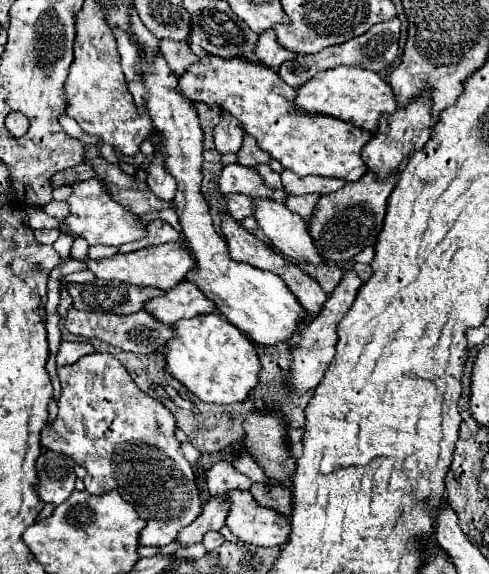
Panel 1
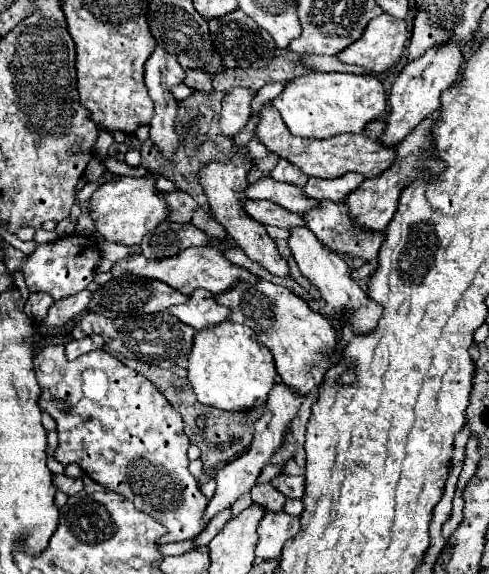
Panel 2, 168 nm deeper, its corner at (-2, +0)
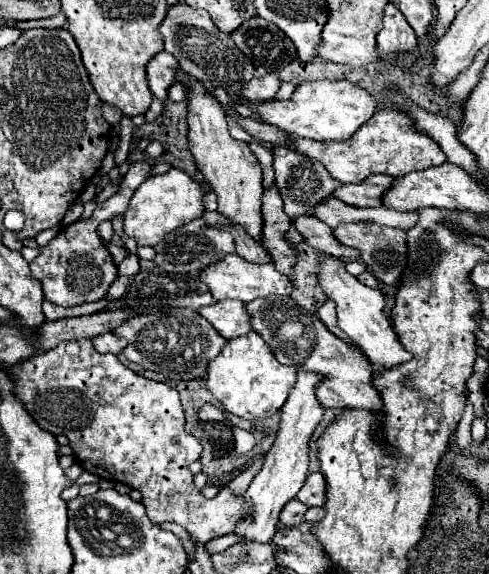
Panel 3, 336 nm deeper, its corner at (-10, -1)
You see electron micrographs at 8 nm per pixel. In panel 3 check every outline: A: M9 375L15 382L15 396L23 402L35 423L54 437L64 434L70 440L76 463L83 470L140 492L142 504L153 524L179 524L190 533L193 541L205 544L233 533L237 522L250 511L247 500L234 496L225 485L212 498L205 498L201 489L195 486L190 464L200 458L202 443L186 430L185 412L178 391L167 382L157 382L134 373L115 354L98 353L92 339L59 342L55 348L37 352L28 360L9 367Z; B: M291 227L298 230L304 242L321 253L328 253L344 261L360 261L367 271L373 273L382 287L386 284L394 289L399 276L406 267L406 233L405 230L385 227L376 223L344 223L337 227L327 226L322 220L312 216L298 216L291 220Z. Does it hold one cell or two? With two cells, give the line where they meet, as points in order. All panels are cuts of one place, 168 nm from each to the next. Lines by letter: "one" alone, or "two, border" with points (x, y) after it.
A: one
B: two, border (332, 228), (332, 234), (341, 243), (353, 248), (358, 253), (358, 260)

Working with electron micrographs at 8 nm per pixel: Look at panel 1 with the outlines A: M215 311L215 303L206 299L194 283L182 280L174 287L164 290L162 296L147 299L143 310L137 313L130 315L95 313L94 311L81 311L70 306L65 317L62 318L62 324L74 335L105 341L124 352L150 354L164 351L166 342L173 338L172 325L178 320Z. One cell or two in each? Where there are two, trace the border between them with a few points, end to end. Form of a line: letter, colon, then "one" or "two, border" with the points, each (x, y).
A: two, border (142, 310), (147, 311), (153, 317), (171, 326)

